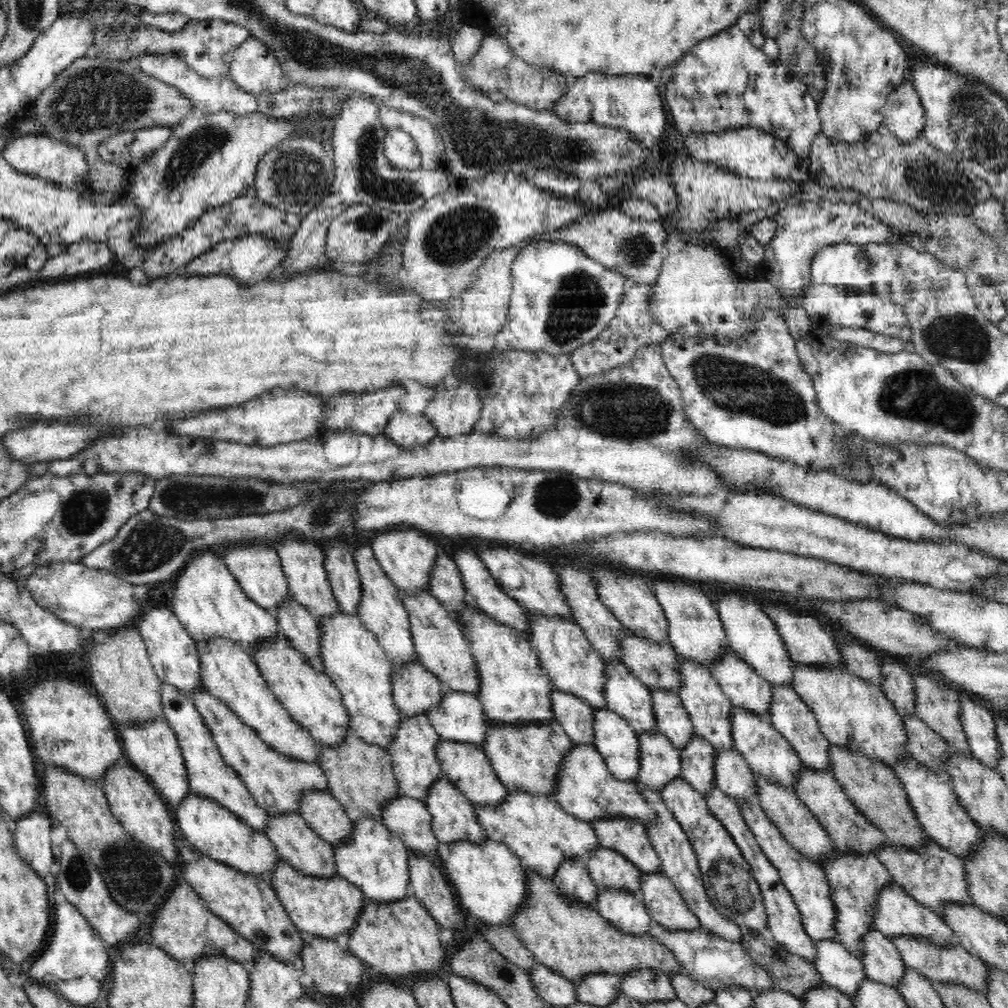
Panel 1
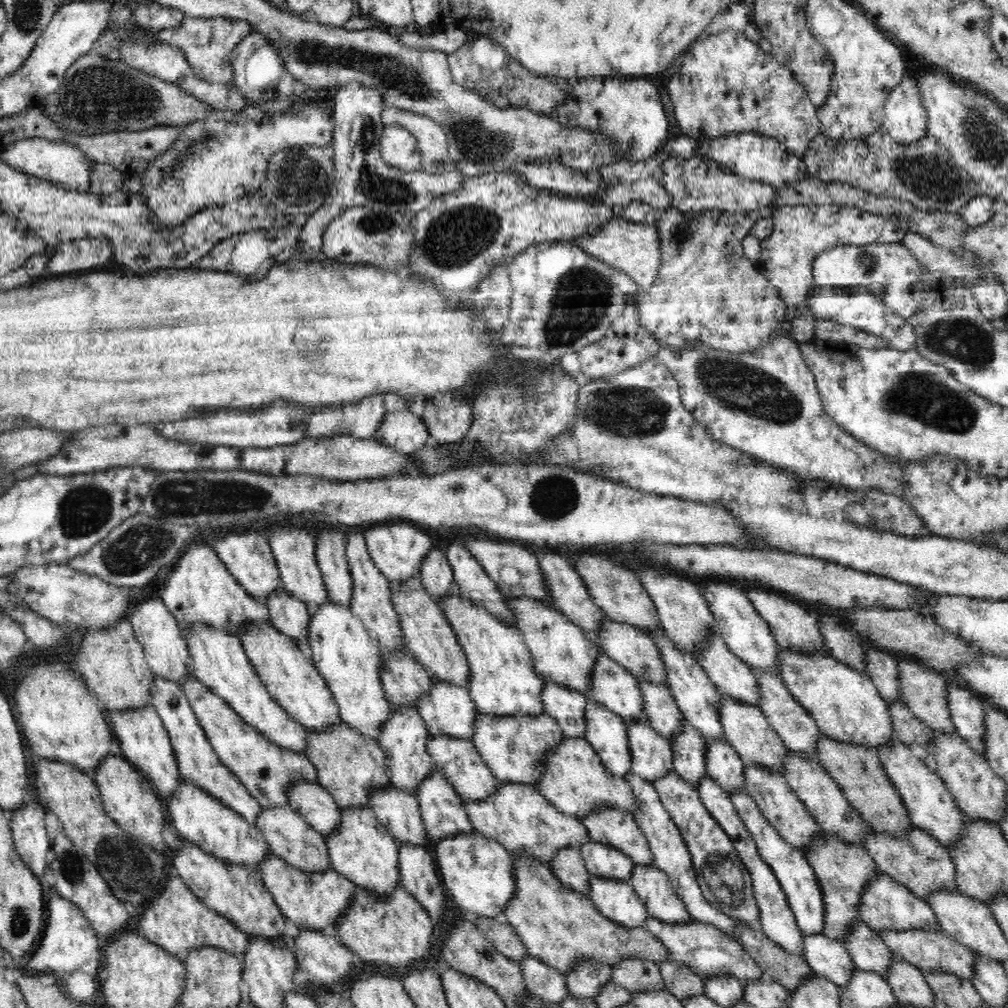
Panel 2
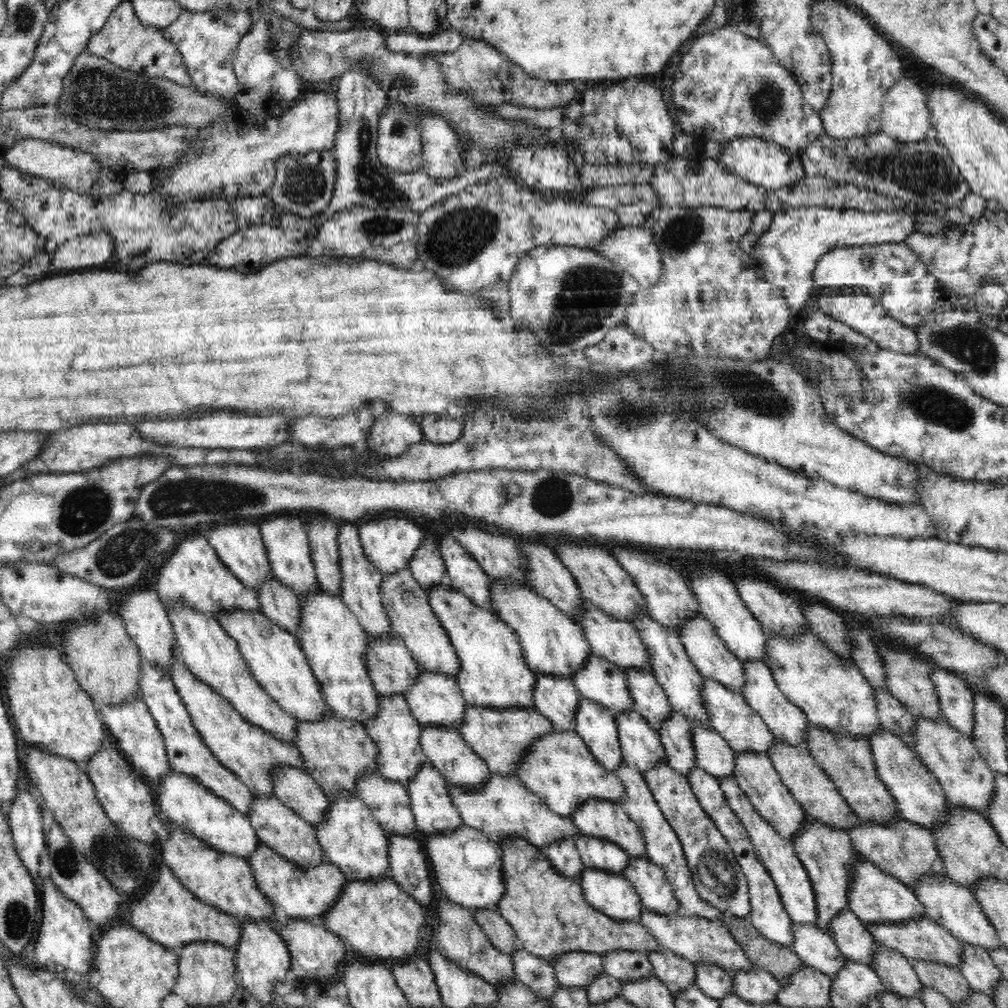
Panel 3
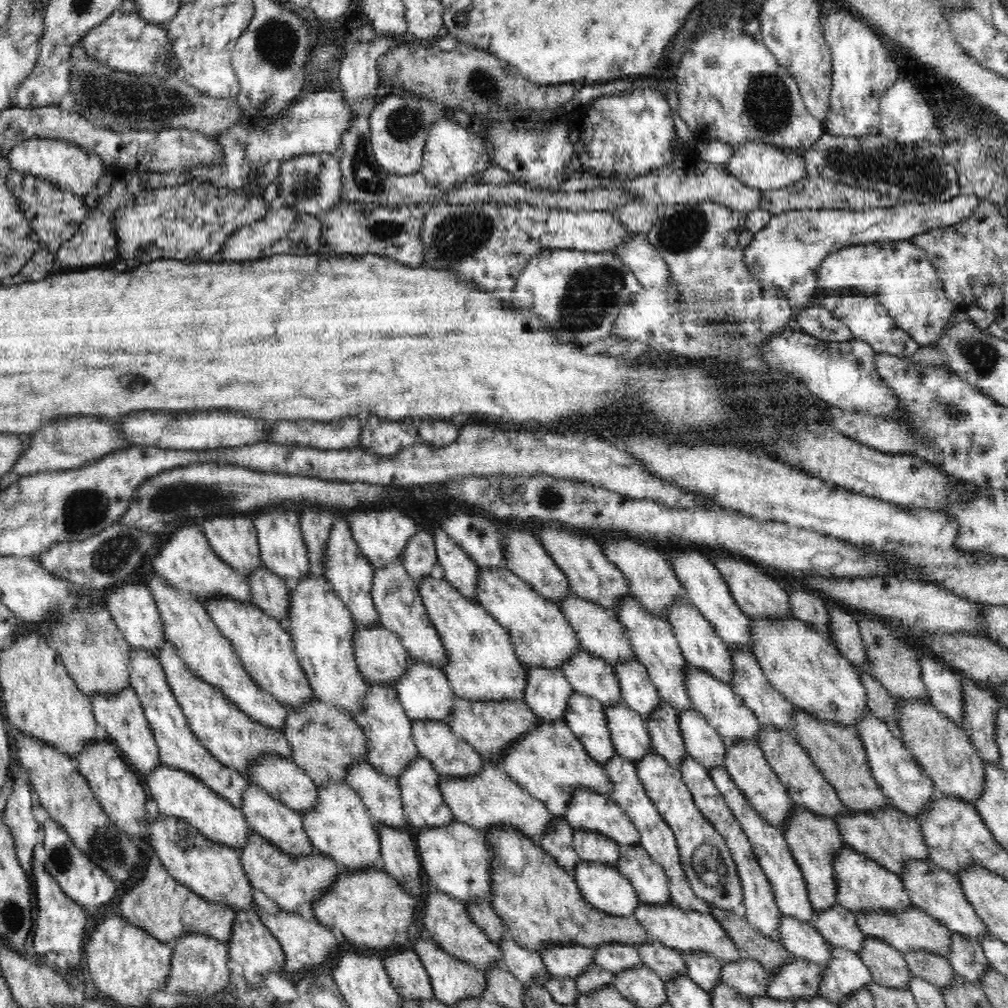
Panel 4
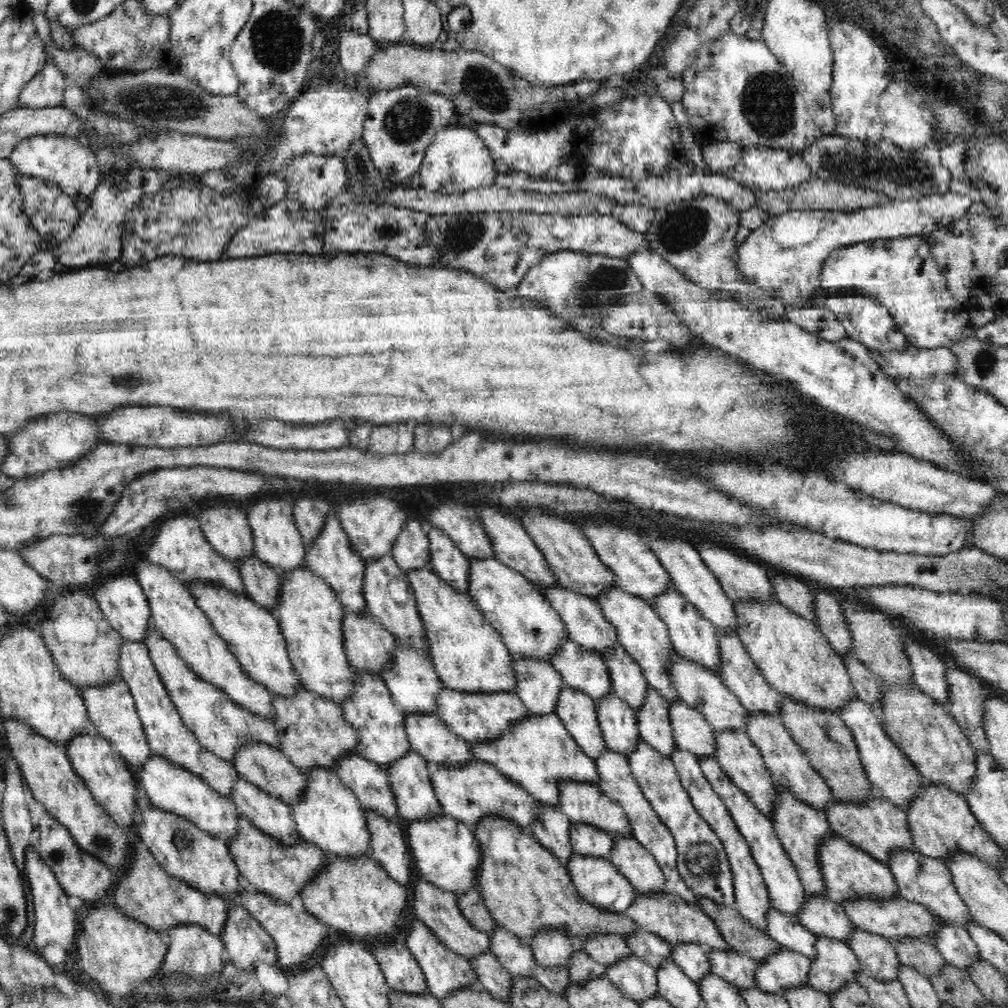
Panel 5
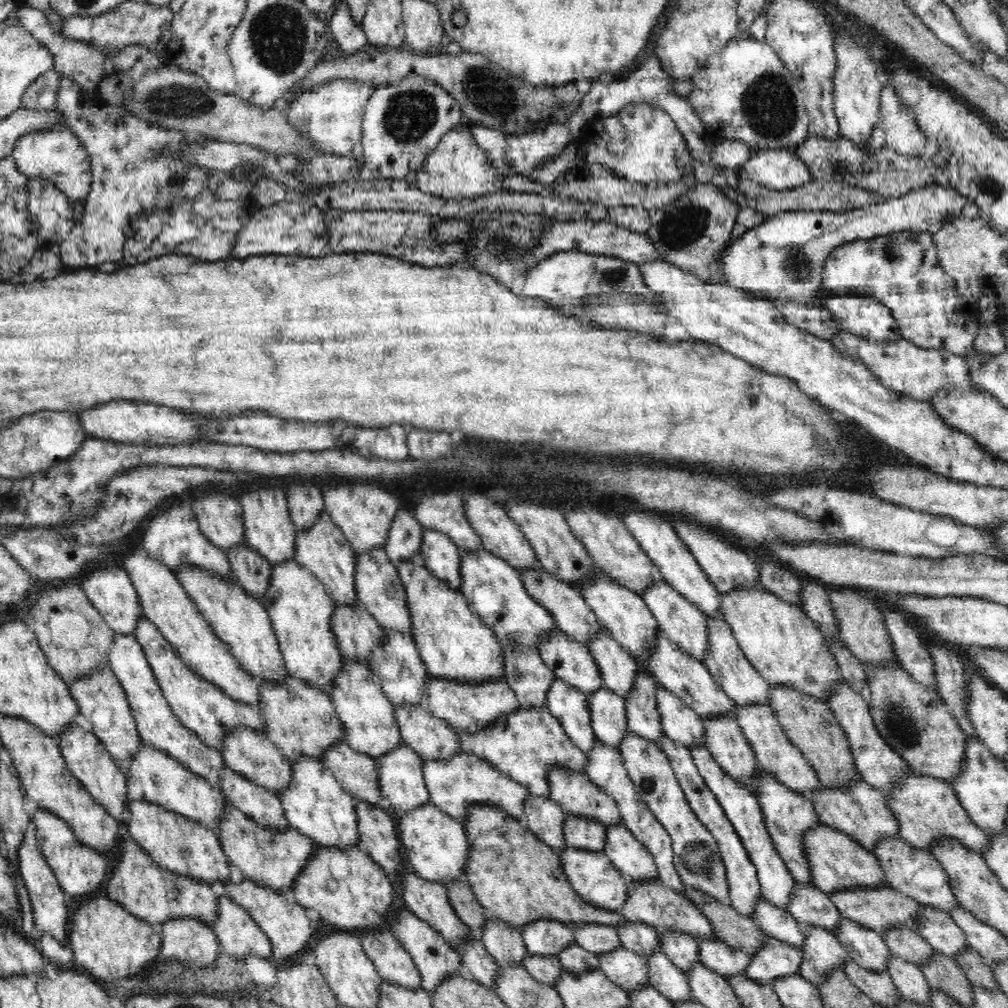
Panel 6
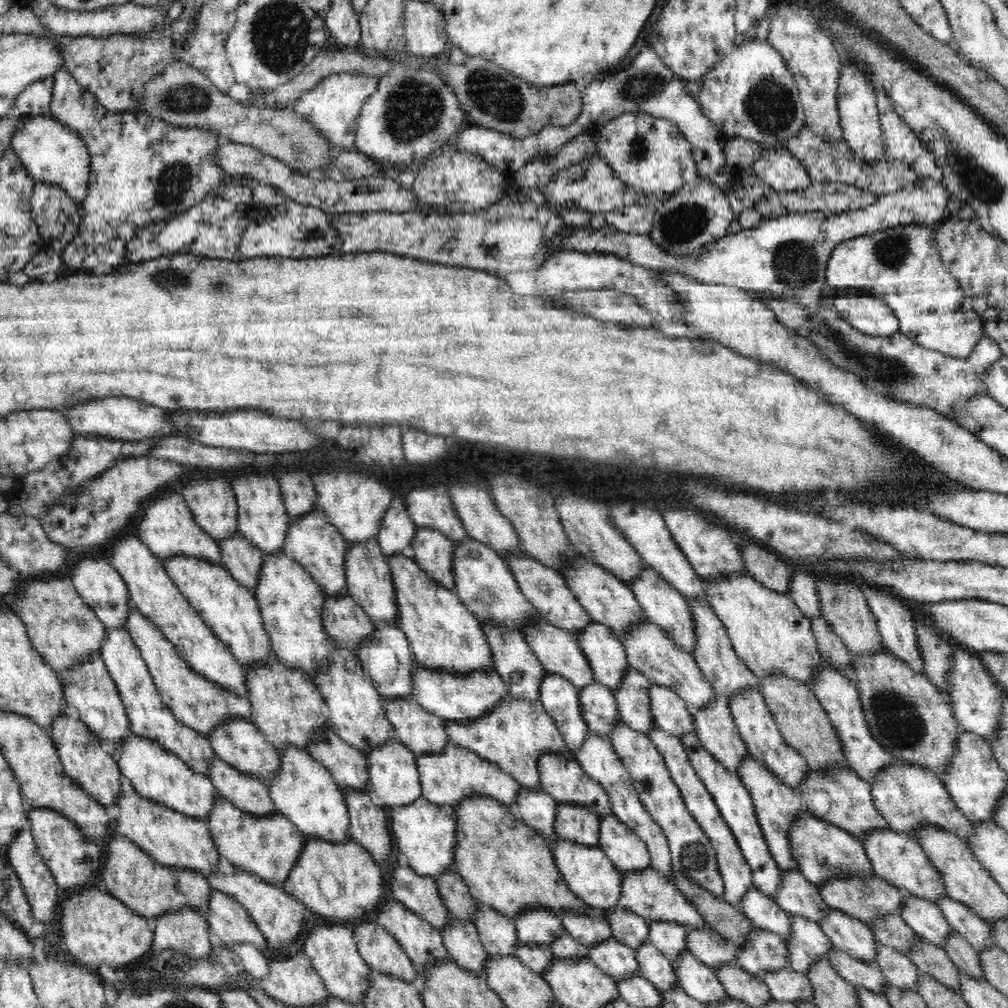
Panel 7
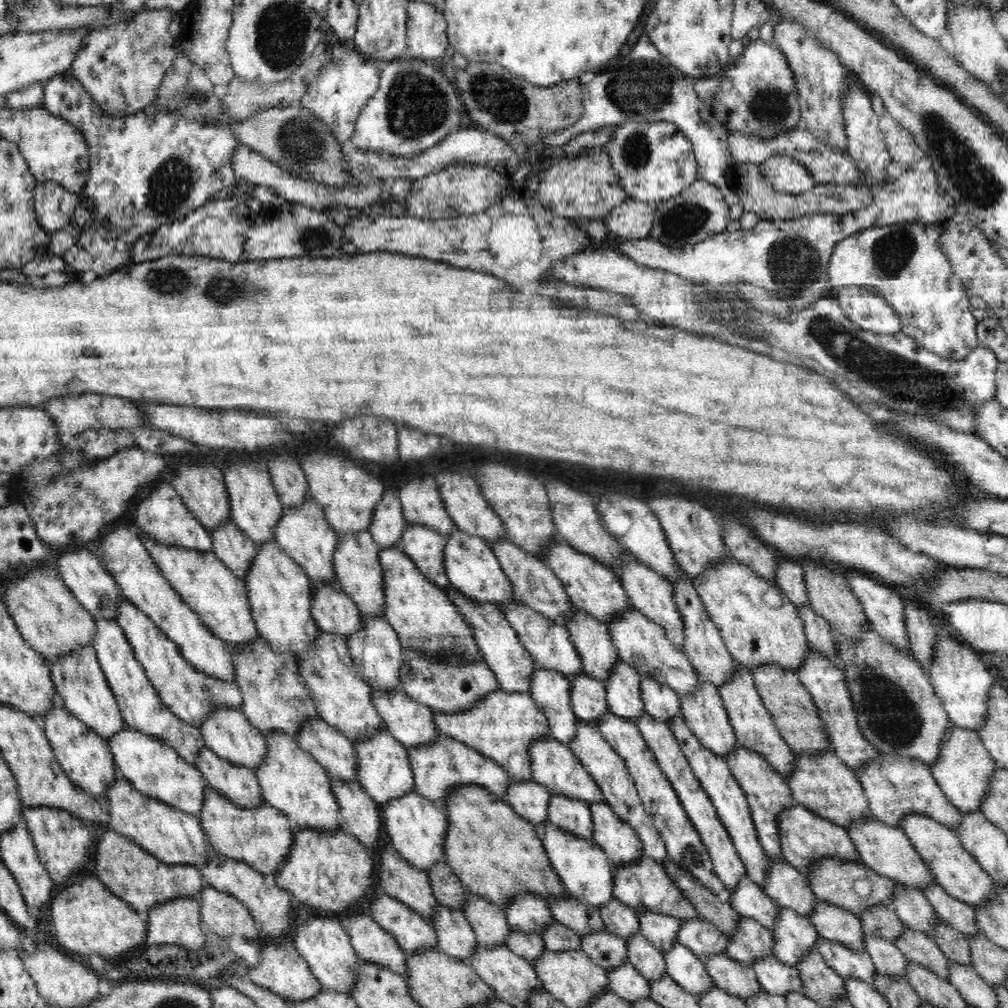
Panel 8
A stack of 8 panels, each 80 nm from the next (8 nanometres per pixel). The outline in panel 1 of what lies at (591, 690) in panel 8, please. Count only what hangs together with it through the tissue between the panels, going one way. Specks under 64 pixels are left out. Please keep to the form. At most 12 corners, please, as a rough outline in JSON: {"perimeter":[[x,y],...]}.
{"perimeter":[[659,732],[638,734],[638,780],[662,792],[680,778],[680,750]]}

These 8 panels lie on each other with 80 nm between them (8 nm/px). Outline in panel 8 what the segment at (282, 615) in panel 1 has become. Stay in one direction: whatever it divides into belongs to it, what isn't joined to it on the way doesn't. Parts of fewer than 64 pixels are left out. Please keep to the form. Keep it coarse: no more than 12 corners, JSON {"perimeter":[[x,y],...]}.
{"perimeter":[[232,520],[209,531],[216,556],[244,579],[256,543]]}

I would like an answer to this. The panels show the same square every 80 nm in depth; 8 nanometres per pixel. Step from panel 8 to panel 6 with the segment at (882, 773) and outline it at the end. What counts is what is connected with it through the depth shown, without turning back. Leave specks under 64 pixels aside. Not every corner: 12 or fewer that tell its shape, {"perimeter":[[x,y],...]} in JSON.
{"perimeter":[[910,772],[889,795],[900,837],[930,852],[952,838],[984,854],[990,835],[951,784]]}

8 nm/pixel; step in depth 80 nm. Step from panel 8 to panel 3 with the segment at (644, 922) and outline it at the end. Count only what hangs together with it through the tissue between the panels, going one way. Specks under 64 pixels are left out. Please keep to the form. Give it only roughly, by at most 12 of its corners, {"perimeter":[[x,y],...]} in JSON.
{"perimeter":[[695,964],[696,985],[720,1000],[732,991],[732,973]]}

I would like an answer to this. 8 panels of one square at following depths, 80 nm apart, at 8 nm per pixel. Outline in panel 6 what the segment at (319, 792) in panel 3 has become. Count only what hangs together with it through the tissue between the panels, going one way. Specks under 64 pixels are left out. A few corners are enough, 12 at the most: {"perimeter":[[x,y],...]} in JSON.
{"perimeter":[[240,725],[224,740],[226,767],[278,792],[292,764],[265,734]]}

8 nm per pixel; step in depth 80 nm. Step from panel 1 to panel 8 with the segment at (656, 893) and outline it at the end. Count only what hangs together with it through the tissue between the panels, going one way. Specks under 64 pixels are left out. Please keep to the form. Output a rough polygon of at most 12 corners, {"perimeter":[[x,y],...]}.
{"perimeter":[[604,801],[589,802],[593,842],[616,866],[645,855],[626,821]]}

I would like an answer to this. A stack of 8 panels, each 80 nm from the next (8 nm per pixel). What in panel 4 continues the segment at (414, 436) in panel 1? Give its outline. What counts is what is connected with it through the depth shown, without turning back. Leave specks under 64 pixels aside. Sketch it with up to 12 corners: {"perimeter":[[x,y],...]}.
{"perimeter":[[411,419],[364,420],[358,446],[391,455],[414,445]]}

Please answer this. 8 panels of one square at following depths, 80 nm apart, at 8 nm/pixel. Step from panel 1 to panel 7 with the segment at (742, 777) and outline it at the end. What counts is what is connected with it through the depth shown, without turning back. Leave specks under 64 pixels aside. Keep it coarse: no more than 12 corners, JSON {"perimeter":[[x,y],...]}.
{"perimeter":[[654,683],[648,692],[655,725],[679,738],[696,736],[683,698]]}

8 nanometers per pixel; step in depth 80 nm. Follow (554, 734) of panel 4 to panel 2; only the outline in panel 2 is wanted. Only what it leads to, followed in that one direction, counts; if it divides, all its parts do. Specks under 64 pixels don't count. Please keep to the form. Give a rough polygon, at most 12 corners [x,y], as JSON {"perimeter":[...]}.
{"perimeter":[[564,737],[534,788],[562,814],[641,809],[585,738]]}

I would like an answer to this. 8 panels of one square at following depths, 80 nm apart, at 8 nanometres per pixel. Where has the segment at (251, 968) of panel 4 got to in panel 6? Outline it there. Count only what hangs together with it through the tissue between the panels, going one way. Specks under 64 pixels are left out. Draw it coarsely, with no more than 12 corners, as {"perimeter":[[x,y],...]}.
{"perimeter":[[219,897],[213,931],[220,948],[270,960],[272,943],[250,913]]}

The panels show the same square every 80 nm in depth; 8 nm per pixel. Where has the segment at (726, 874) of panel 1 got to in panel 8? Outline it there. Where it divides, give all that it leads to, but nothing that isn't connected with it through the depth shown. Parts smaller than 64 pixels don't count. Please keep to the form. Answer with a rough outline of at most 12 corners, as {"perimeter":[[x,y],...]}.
{"perimeter":[[635,722],[597,730],[625,760],[668,858],[717,894],[724,883]]}

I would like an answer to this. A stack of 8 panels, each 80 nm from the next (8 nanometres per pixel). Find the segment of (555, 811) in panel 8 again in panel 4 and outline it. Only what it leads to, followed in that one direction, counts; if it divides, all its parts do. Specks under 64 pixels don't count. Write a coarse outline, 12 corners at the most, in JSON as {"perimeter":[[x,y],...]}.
{"perimeter":[[586,829],[573,831],[580,860],[617,866],[614,840]]}

